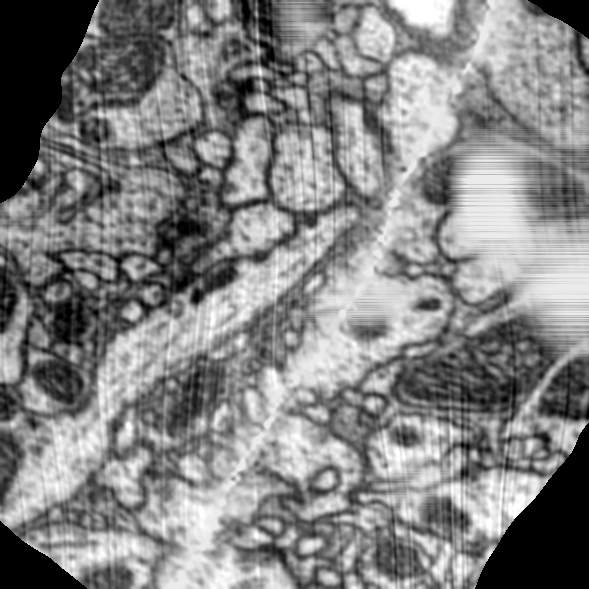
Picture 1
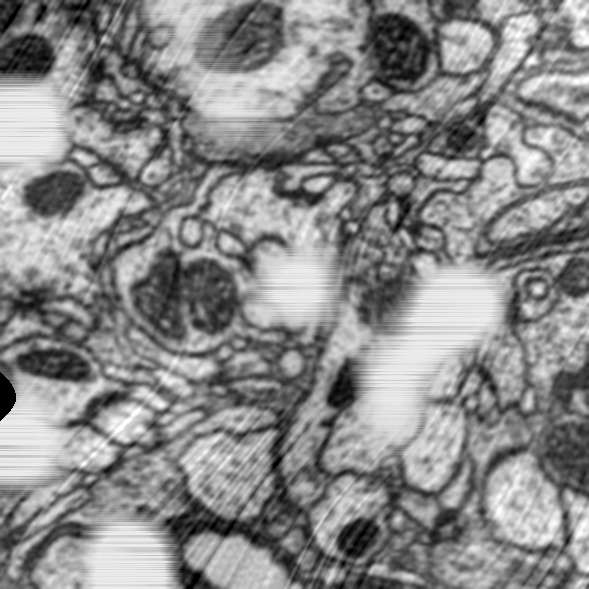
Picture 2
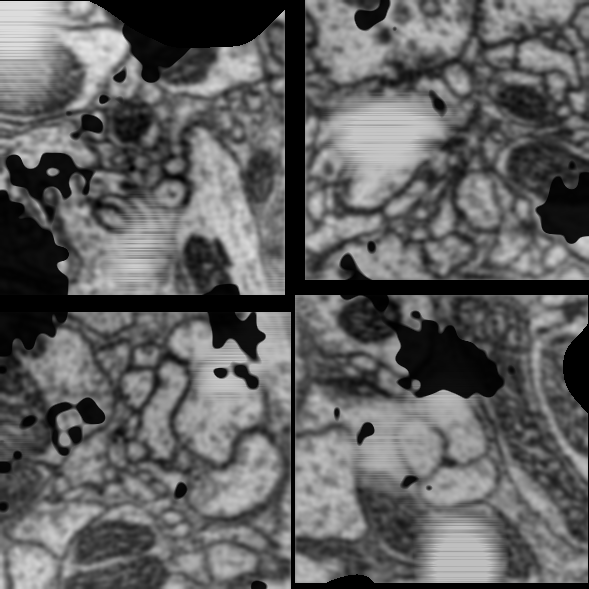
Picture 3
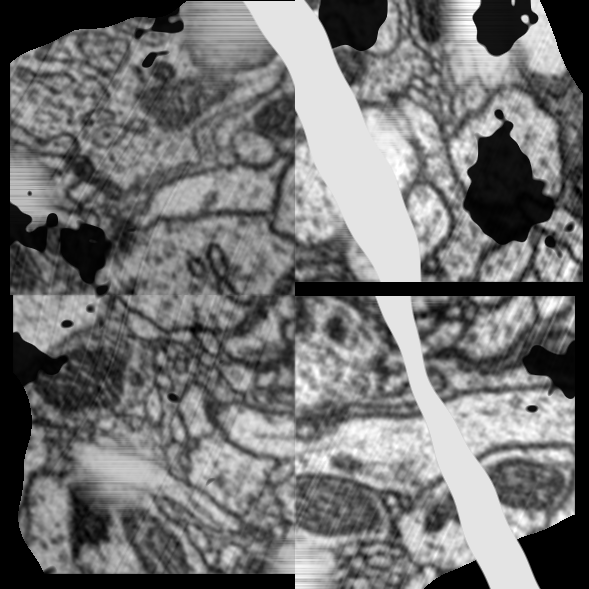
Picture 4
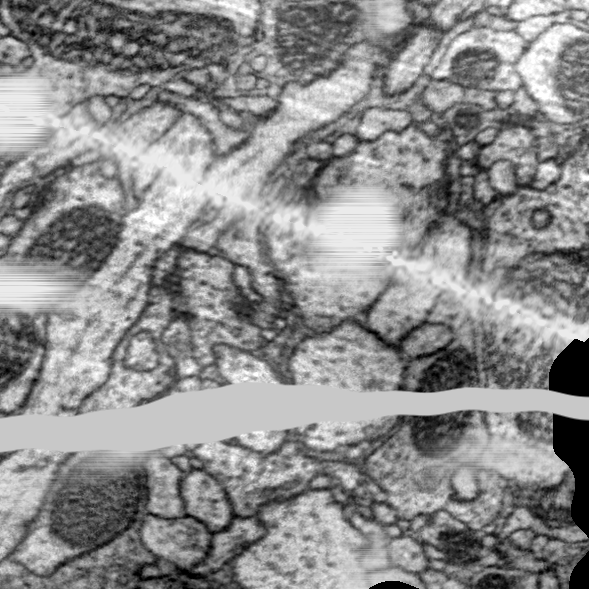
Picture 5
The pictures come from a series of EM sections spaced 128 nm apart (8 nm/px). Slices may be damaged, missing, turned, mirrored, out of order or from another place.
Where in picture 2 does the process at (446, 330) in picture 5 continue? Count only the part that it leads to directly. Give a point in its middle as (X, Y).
(447, 380)

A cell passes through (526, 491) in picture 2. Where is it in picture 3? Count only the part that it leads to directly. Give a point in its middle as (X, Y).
(34, 572)

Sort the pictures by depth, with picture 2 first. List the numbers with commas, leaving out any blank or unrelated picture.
2, 3, 1, 4, 5

